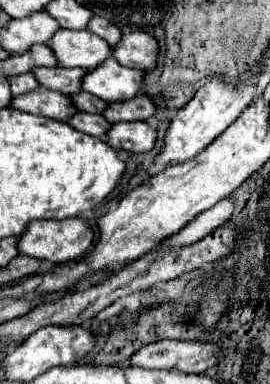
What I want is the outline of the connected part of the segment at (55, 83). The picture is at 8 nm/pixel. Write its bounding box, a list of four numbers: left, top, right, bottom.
[33,66,87,94]

